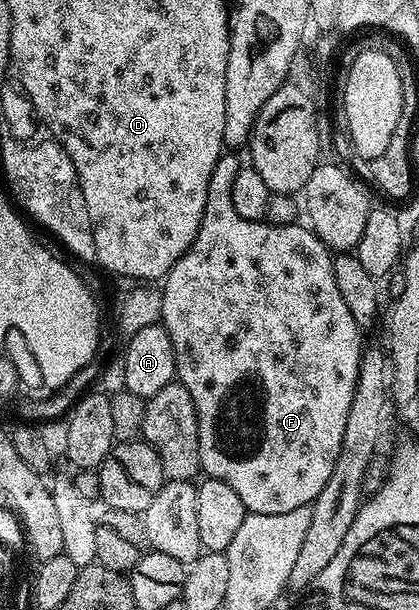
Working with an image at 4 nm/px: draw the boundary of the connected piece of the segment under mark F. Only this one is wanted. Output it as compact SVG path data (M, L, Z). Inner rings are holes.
M225 153L214 164L214 172L210 172L210 184L206 188L206 208L202 212L198 236L194 236L188 251L162 279L160 322L170 336L170 344L174 344L176 378L186 388L186 392L190 392L190 400L194 400L194 412L198 416L198 456L201 471L209 478L217 478L230 484L230 488L238 492L242 504L250 514L294 512L294 508L311 507L318 492L326 488L330 472L334 472L334 460L338 460L338 452L342 448L342 431L346 429L346 415L350 412L350 400L354 398L354 384L358 380L362 328L354 320L350 308L346 308L342 292L338 292L332 267L333 255L317 234L313 234L304 224L269 226L264 220L242 220L242 216L234 212L230 188L234 184L234 176L242 168L242 162L232 154L235 153Z

